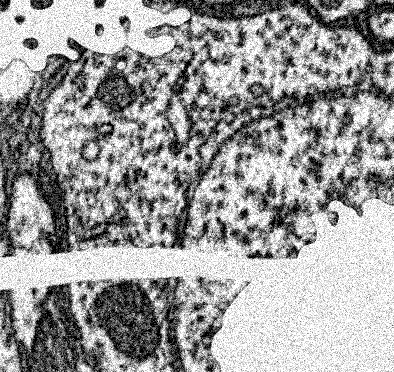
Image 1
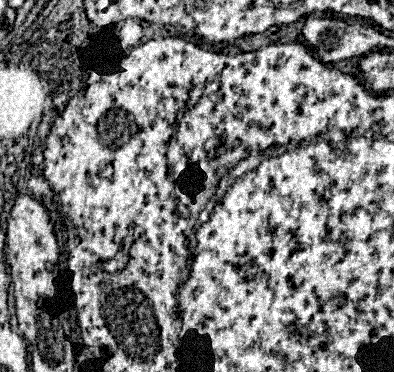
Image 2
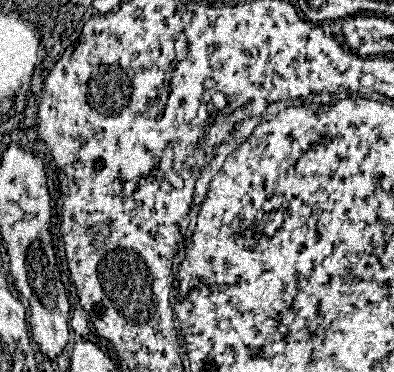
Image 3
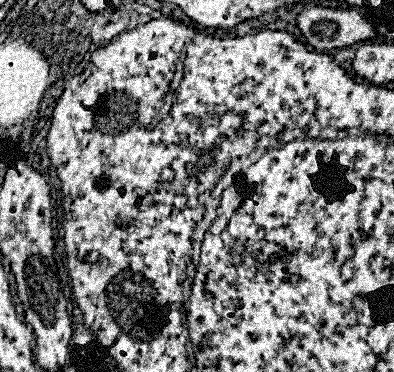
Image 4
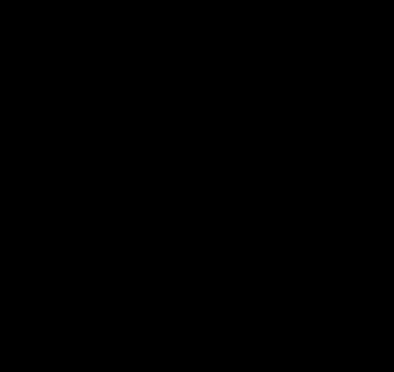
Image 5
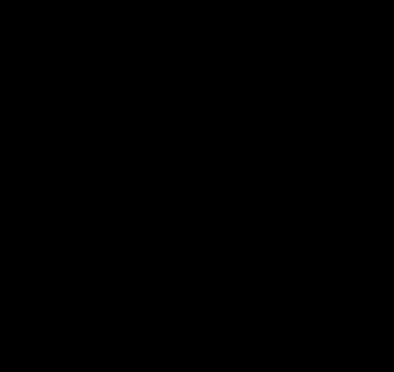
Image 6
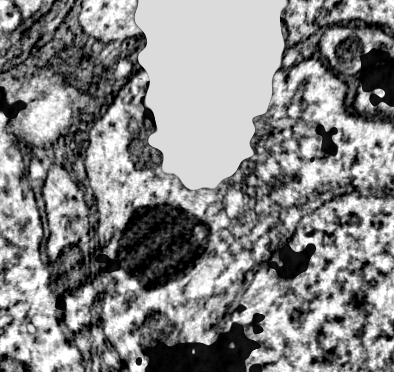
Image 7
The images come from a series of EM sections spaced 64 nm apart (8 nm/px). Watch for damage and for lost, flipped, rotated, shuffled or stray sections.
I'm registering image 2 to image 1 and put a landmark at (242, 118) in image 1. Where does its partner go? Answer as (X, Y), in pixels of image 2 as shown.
(243, 156)

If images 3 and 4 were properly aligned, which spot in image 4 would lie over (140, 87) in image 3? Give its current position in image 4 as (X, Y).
(145, 105)

